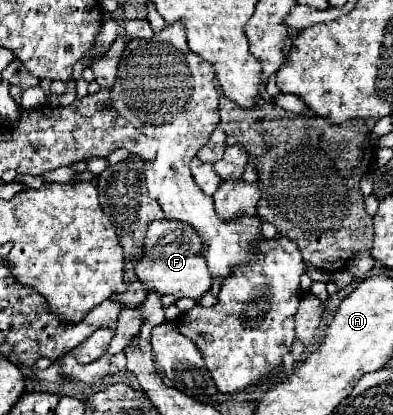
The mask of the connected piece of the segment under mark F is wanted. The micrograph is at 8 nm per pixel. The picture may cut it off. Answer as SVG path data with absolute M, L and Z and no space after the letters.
M152 221L148 223L148 231L144 237L142 255L136 259L136 275L148 287L150 293L156 295L174 295L200 299L212 287L212 277L206 269L206 261L200 255L200 237L188 225L180 221Z

